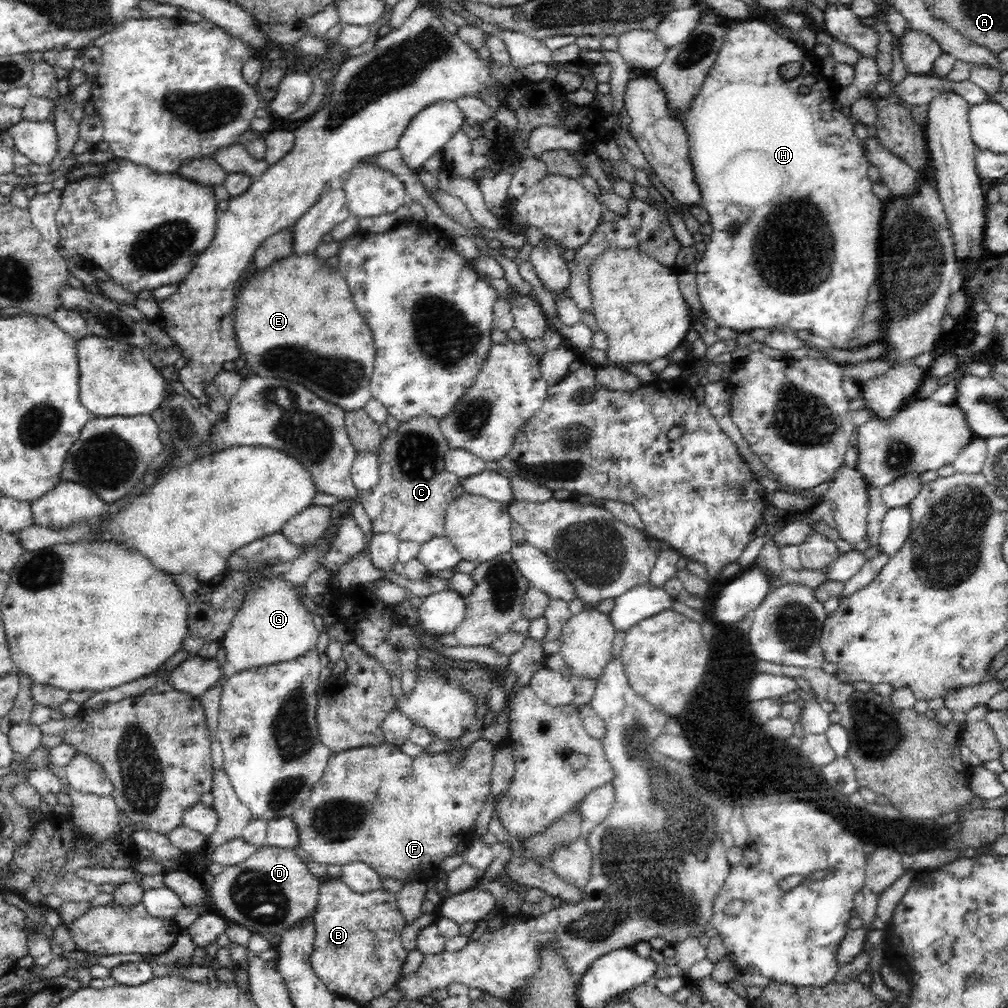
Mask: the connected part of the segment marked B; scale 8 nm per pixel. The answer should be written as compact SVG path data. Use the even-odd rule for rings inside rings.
M341 878L320 881L319 900L314 919L316 936L313 942L311 965L330 992L358 1003L375 999L395 986L406 962L407 949L403 947L401 932L405 926L397 905L397 895L381 886L367 892L356 892Z

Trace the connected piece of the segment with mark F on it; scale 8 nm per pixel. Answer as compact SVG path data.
M487 739L476 740L475 743L471 744L470 750L464 754L464 758L460 762L462 767L456 771L449 768L448 758L445 758L440 753L429 753L423 750L416 756L408 756L405 752L402 752L401 747L388 743L364 745L360 748L351 748L350 750L333 754L330 760L328 760L324 774L312 786L312 792L305 798L304 805L301 805L301 808L296 810L291 817L293 823L296 823L296 828L299 832L299 847L304 852L307 852L308 860L314 860L318 864L338 864L338 866L342 866L342 864L348 864L352 860L359 860L360 862L365 862L368 866L372 866L380 875L380 878L395 878L402 880L404 883L414 880L427 881L429 877L439 873L439 866L442 864L442 860L454 855L458 844L460 842L464 843L464 834L466 836L472 834L474 822L482 811L482 806L484 806L488 794L491 793L491 770L494 753L498 746L499 744L494 744L494 742L490 742Z

